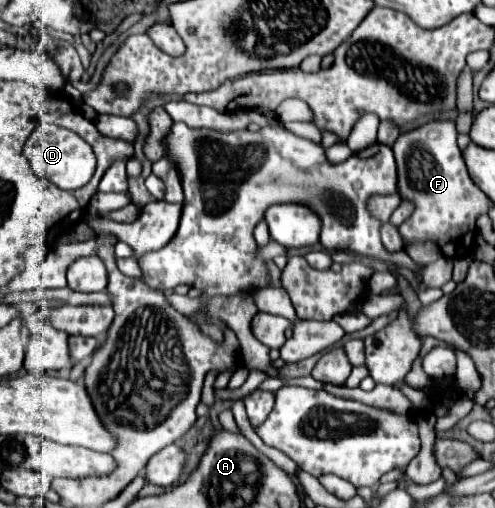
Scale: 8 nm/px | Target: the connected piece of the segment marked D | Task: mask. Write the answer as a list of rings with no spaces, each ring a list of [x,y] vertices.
[[[39,125],[25,141],[23,155],[37,177],[49,179],[61,189],[79,189],[87,185],[95,173],[95,155],[91,145],[73,131],[63,131],[57,135],[57,125]]]

